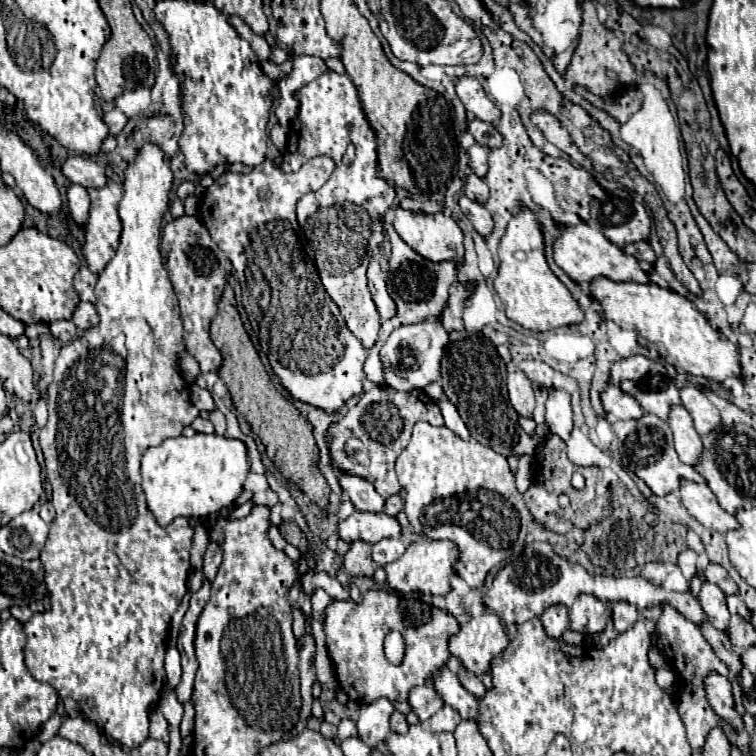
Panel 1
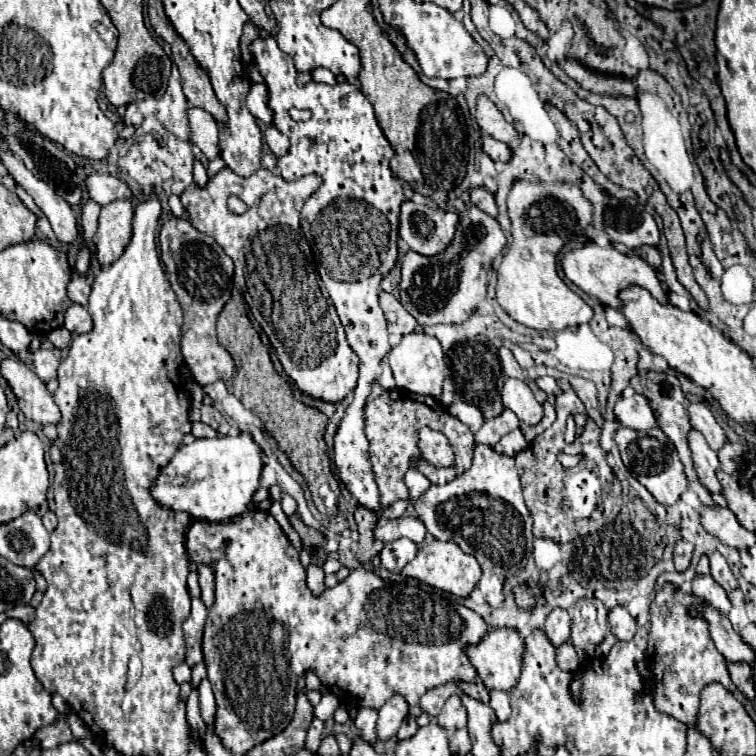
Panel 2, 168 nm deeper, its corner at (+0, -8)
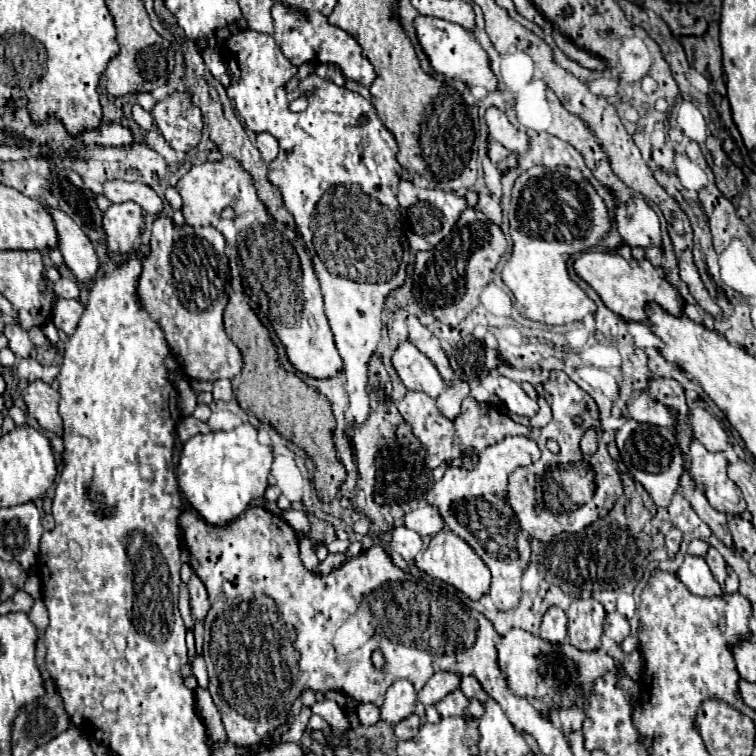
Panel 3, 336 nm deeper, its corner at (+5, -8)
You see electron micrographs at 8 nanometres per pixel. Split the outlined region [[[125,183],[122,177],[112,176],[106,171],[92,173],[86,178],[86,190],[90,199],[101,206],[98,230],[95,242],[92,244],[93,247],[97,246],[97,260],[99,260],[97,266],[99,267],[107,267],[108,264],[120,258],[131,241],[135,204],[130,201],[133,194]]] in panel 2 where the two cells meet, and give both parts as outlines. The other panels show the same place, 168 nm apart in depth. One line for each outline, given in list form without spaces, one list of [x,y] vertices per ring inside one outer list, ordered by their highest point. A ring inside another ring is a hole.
[[[102,171],[101,173],[92,173],[86,178],[86,190],[88,191],[90,199],[103,207],[106,206],[106,204],[115,202],[115,200],[131,199],[133,194],[131,194],[129,186],[125,183],[126,182],[122,177],[118,177],[117,175],[112,176],[110,173]]]
[[[115,200],[101,207],[95,242],[99,267],[107,267],[120,258],[129,244],[133,231],[134,203],[130,200]]]

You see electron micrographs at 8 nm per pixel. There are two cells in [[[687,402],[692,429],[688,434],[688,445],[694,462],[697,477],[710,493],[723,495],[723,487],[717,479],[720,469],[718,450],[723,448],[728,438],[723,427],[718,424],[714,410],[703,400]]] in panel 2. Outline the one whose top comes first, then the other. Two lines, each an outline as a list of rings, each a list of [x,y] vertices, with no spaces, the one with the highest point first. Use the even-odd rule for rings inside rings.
[[[703,399],[699,400],[701,402],[689,400],[686,405],[692,429],[698,430],[705,436],[712,450],[721,450],[728,438],[725,436],[723,427],[718,424],[714,410]]]
[[[694,429],[688,434],[688,445],[700,482],[710,493],[723,495],[723,487],[717,479],[717,471],[720,469],[718,451],[712,450],[705,436]]]

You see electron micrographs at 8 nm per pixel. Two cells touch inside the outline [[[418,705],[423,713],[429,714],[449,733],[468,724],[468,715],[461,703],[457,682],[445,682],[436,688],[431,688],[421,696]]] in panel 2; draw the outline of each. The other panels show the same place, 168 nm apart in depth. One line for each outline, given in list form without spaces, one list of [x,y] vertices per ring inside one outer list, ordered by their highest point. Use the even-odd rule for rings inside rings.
[[[445,682],[445,684],[440,684],[440,686],[425,692],[421,699],[419,699],[418,705],[423,713],[425,712],[435,719],[441,712],[447,699],[458,692],[460,692],[460,689],[457,682]]]
[[[460,692],[453,694],[443,705],[441,712],[435,717],[439,725],[446,728],[449,733],[464,728],[468,724],[468,715],[465,706],[461,703]]]

